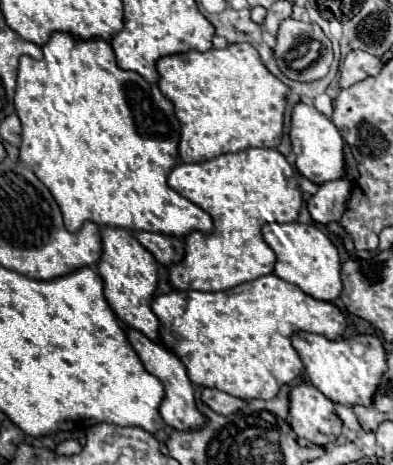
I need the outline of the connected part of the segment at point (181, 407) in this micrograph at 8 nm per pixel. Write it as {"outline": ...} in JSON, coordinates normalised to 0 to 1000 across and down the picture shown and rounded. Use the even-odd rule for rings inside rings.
{"outline":[[[323,703],[318,716],[323,716],[323,733],[328,733],[333,746],[344,751],[344,759],[354,763],[364,789],[369,789],[384,806],[394,806],[394,811],[415,824],[415,832],[420,832],[420,854],[415,854],[410,875],[405,875],[415,905],[420,905],[425,914],[435,914],[440,923],[455,923],[455,927],[491,923],[491,918],[517,918],[517,914],[522,914],[522,897],[501,884],[496,849],[491,849],[491,824],[486,824],[481,811],[476,811],[471,785],[466,785],[430,751],[420,751],[420,746],[405,742],[405,738],[389,738],[389,733],[374,729],[359,712]]]}

